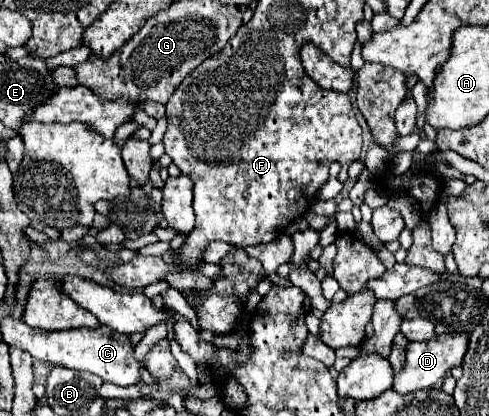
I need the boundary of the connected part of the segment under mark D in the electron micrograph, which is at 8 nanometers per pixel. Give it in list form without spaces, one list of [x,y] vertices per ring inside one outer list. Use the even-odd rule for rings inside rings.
[[[459,331],[435,335],[429,341],[411,341],[407,345],[407,363],[405,363],[405,369],[399,375],[395,375],[393,389],[397,393],[405,395],[405,393],[417,391],[417,389],[429,389],[429,387],[433,387],[435,383],[439,383],[441,379],[445,379],[445,375],[451,369],[461,367],[463,357],[467,353],[467,347],[469,347],[469,335],[467,333],[459,333]]]

